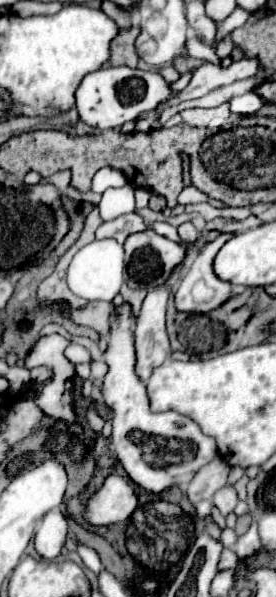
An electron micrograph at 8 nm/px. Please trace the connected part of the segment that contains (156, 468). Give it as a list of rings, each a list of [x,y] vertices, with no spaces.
[[[129,304],[117,308],[111,324],[111,340],[105,352],[109,372],[101,384],[105,404],[113,410],[113,438],[111,446],[123,464],[125,472],[147,492],[159,494],[171,486],[187,484],[195,472],[217,456],[217,444],[205,436],[197,422],[179,412],[151,412],[145,384],[135,374],[135,348],[133,348],[133,316]]]

